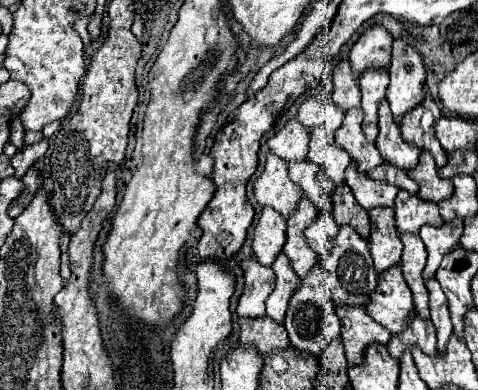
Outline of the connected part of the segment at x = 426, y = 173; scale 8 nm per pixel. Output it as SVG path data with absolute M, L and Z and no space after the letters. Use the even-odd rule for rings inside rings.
M428 152L420 154L418 166L414 170L410 170L408 176L420 186L418 196L422 200L426 200L426 202L438 204L438 202L442 202L442 200L452 196L452 182L450 180L442 180L438 176L434 158Z

